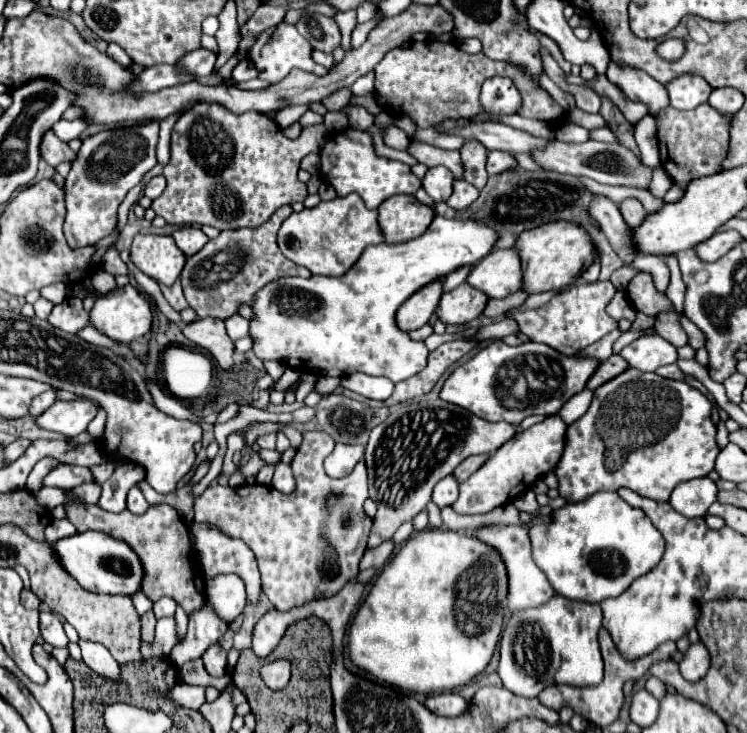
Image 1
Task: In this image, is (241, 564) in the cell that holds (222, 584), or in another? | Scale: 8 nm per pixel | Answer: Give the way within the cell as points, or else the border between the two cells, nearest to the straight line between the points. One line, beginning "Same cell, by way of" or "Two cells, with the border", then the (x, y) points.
Two cells, with the border (206, 580), (213, 579), (213, 577), (222, 574), (237, 574), (245, 582), (247, 590), (247, 599), (249, 603)

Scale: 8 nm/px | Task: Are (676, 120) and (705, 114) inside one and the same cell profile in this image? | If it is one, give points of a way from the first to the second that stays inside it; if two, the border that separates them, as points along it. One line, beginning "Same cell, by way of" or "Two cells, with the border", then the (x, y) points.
Same cell, by way of (691, 118)

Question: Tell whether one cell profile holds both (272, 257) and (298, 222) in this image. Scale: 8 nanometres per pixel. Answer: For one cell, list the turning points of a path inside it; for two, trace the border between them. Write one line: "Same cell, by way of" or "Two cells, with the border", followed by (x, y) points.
Two cells, with the border (294, 213), (283, 221), (279, 229), (278, 246), (281, 253), (287, 259), (294, 261), (297, 265), (306, 267), (312, 274)

